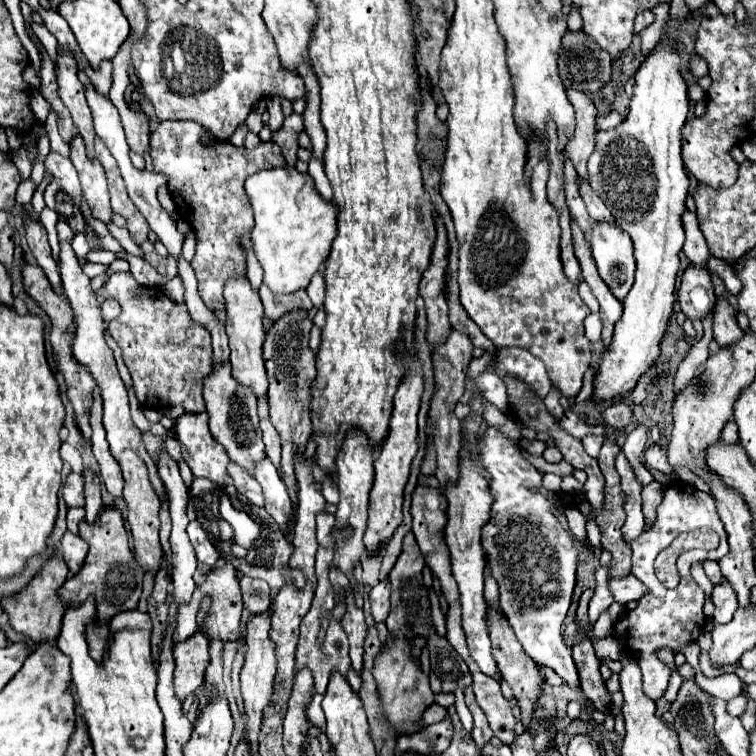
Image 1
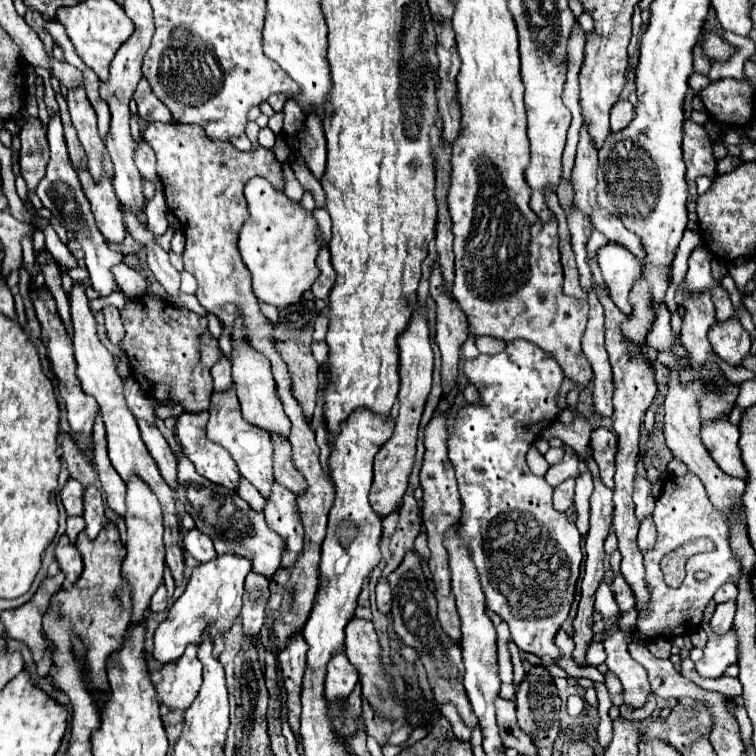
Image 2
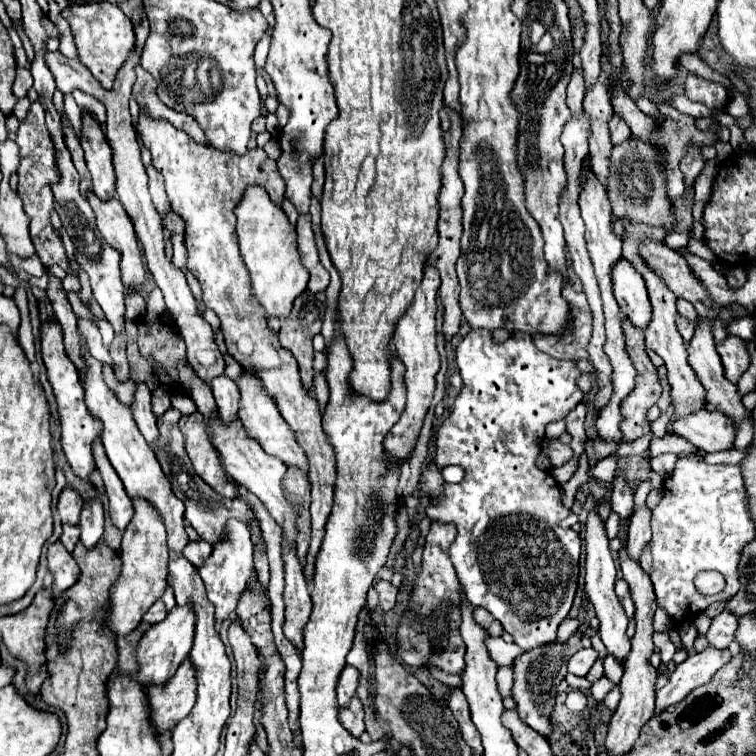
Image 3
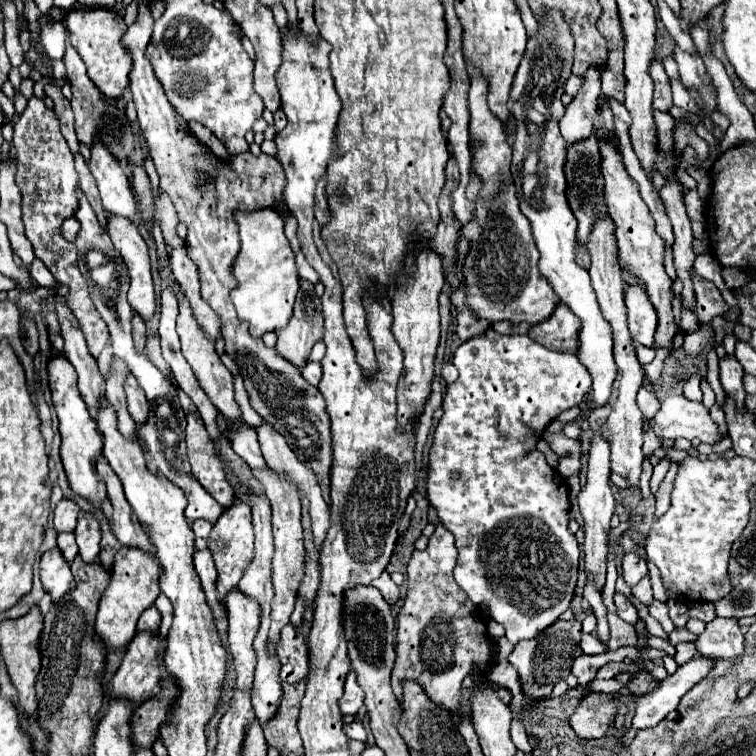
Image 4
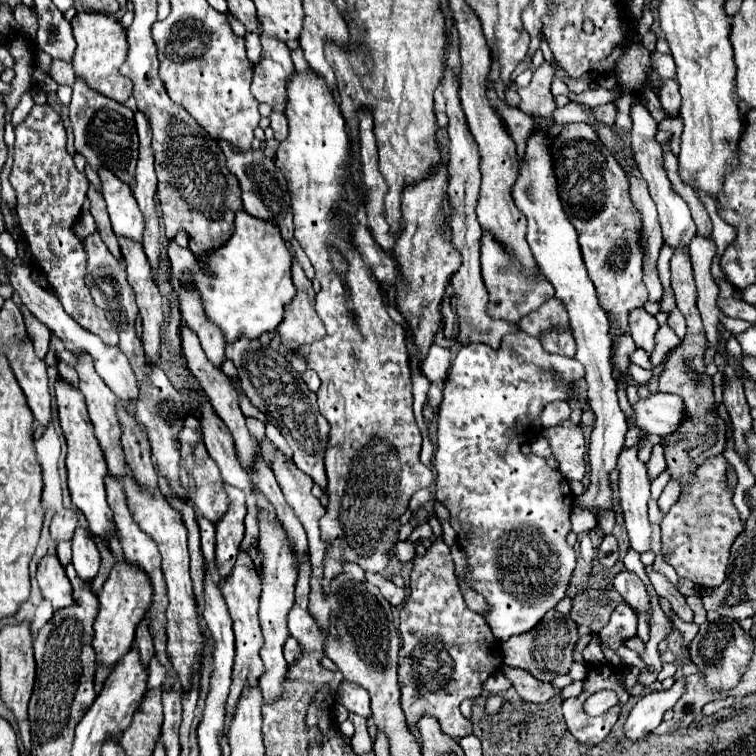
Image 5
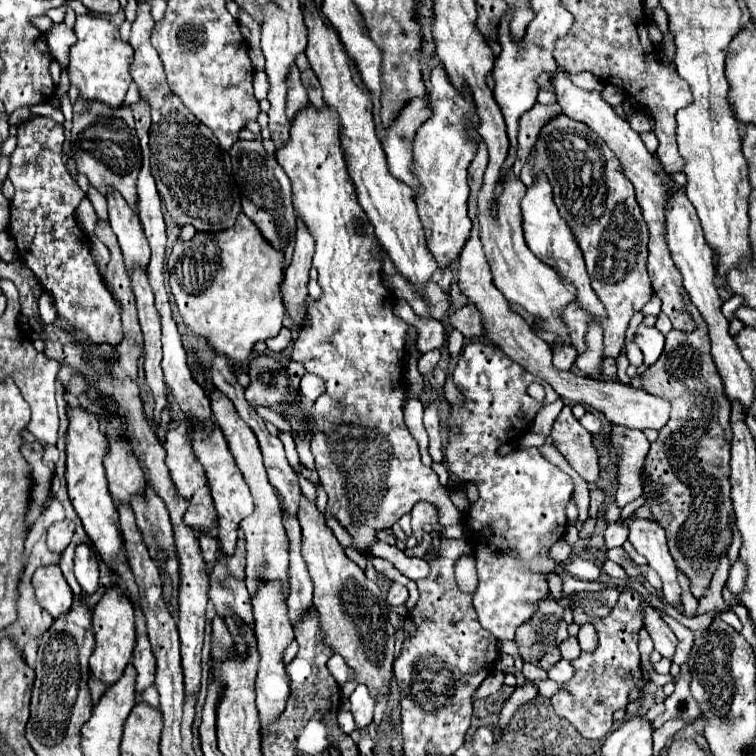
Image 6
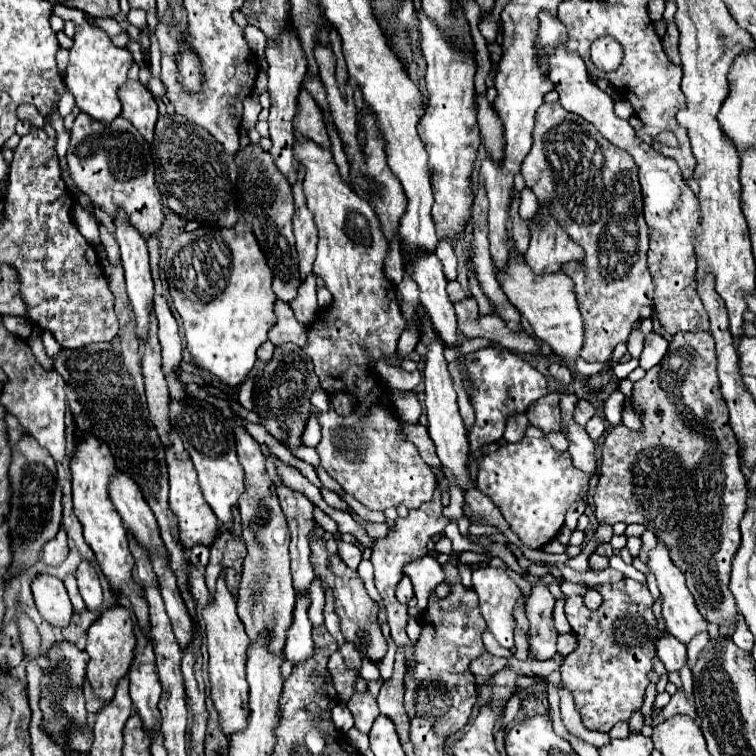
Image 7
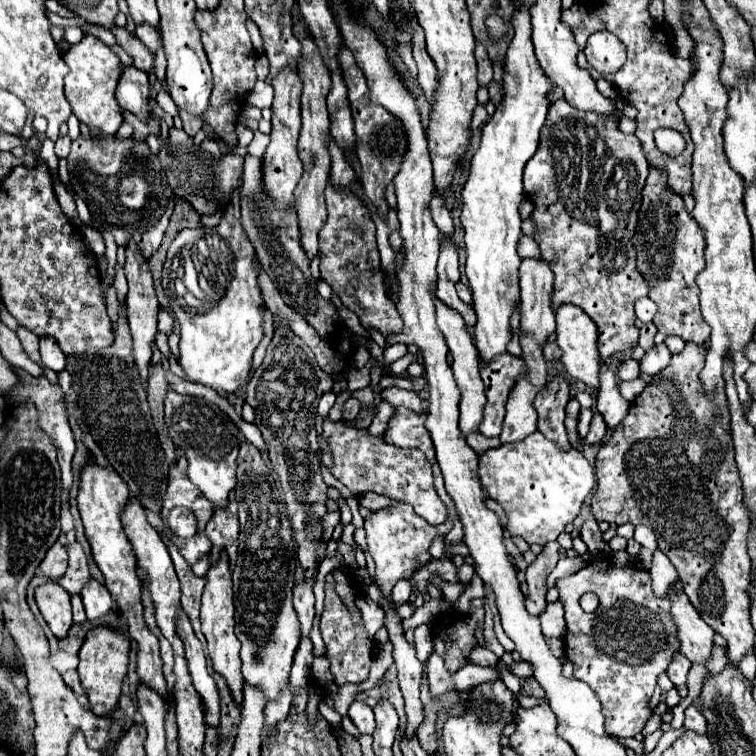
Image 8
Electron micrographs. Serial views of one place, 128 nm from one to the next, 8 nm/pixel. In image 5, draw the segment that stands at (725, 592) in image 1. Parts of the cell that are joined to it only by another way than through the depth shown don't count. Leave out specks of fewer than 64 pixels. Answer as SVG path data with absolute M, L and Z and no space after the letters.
M720 616L714 622L704 622L690 642L690 658L698 666L698 670L706 676L706 686L710 690L730 690L738 684L744 674L750 658L752 658L752 638L748 632L740 628L736 620Z

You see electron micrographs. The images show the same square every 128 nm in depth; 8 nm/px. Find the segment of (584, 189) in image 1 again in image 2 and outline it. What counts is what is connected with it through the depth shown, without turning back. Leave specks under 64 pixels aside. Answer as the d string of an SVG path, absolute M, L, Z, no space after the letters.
M598 208L598 212L594 212L592 224L594 224L594 228L598 228L598 232L602 232L608 240L626 246L638 260L644 258L644 250L642 250L640 238L638 238L636 234L628 232L628 230L624 228L624 224L622 224L616 216L612 216L610 212L606 212L606 208Z

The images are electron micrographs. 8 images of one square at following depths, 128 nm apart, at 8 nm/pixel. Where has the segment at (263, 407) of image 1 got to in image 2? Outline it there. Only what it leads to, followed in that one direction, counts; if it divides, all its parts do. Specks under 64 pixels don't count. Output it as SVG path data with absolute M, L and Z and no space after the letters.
M270 436L272 444L274 444L274 478L290 488L294 494L302 492L306 488L306 480L298 474L298 470L292 464L290 458L290 444L286 440L274 440L274 436Z

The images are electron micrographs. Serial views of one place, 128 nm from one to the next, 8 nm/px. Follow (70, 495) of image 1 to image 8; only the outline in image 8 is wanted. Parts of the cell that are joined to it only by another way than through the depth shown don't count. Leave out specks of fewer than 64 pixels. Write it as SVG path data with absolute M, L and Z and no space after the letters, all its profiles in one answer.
M60 542L52 544L52 548L46 552L42 564L40 564L40 570L44 572L44 576L52 578L52 580L58 580L60 576L64 576L66 572L66 564L68 564L68 552L66 552L66 546L62 546Z

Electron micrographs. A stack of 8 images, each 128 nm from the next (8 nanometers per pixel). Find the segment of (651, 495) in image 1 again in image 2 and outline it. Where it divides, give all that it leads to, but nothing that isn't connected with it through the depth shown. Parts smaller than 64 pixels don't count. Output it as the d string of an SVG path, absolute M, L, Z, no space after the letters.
M652 516L646 518L646 522L642 522L640 526L640 534L638 534L638 546L640 550L648 550L652 548L656 542L656 528L654 528L654 522L652 522Z

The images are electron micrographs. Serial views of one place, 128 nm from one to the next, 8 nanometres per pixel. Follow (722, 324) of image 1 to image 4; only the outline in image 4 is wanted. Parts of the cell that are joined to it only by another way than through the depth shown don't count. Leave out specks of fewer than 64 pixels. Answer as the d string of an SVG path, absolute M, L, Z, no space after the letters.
M726 354L720 360L720 382L722 382L724 392L738 404L738 408L744 406L744 398L746 398L742 378L744 378L744 368L738 362L738 358Z

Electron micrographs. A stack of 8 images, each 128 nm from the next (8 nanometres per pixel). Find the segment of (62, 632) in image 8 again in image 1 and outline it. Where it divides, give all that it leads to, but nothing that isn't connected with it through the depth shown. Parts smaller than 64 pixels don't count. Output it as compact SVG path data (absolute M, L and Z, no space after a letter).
M66 532L62 538L62 554L64 554L64 562L70 568L70 574L74 576L84 564L84 558L88 554L88 544L80 536Z

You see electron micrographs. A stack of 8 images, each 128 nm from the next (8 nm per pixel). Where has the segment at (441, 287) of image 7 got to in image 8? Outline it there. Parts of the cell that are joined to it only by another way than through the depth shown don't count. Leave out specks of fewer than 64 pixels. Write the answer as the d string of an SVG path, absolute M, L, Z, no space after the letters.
M436 298L436 322L438 322L438 328L442 330L444 338L446 338L446 344L450 348L450 354L452 354L452 370L454 370L454 378L456 378L456 384L462 392L462 400L460 400L460 430L462 430L462 436L468 436L472 430L478 430L480 422L482 422L482 410L484 410L484 404L486 404L486 394L484 394L484 382L480 378L480 370L478 370L478 348L474 346L474 338L472 334L468 332L466 324L464 324L464 318L448 308L442 300Z

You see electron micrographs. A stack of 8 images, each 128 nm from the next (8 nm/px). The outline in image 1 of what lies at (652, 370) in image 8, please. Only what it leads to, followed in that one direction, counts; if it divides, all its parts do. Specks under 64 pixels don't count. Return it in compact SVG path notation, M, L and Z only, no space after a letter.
M592 222L590 246L592 256L598 264L600 278L606 282L612 294L618 296L618 300L624 300L624 296L634 284L636 270L630 236L622 232L622 228L616 222L614 224Z

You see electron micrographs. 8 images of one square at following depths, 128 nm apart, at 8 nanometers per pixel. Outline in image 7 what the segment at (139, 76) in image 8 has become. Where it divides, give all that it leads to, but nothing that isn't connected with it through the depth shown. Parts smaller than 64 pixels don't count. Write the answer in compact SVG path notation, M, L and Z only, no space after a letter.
M128 80L118 90L118 98L122 102L122 116L136 126L144 140L152 140L154 124L158 120L158 106L146 86L138 80Z

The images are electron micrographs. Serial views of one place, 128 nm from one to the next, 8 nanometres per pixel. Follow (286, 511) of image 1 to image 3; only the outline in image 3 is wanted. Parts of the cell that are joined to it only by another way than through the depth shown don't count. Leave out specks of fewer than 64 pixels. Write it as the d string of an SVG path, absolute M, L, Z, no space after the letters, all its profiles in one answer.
M282 544L282 560L286 570L286 588L284 588L284 602L286 602L286 622L284 622L284 636L302 652L302 630L310 616L310 592L302 572L302 564L294 552L294 548L286 548Z

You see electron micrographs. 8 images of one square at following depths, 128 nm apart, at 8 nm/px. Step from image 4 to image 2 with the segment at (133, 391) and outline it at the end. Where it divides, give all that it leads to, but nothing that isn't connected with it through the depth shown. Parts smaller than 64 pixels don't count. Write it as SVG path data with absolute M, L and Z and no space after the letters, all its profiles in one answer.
M138 420L138 426L140 426L140 432L142 432L142 440L144 440L146 448L150 450L152 458L156 460L156 466L158 466L162 478L174 490L174 484L178 484L178 480L176 480L178 478L178 460L176 460L176 456L172 454L168 442L164 440L164 436L160 434L158 428L148 426L144 420Z

